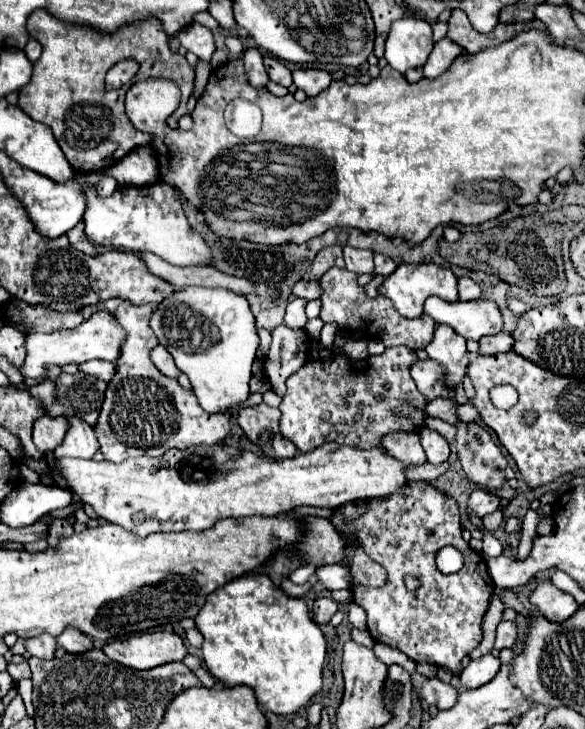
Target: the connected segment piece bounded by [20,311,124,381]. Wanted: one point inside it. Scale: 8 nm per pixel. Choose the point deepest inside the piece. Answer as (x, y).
(100, 337)

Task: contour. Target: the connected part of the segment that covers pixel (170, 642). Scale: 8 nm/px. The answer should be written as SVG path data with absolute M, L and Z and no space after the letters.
M140 633L117 637L102 647L104 655L130 669L152 669L186 657L184 641L176 633Z

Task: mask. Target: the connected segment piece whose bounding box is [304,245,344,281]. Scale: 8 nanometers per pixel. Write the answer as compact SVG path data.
M332 245L322 249L316 259L312 261L312 265L308 267L308 271L304 273L306 281L318 281L330 267L344 267L344 257L342 257L342 247L340 245Z

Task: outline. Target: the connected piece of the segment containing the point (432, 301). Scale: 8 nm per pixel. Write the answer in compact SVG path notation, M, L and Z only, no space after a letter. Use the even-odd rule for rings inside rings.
M428 297L424 313L430 315L436 325L450 325L464 339L478 341L480 337L500 333L502 329L498 305L488 299L448 303L440 297Z

